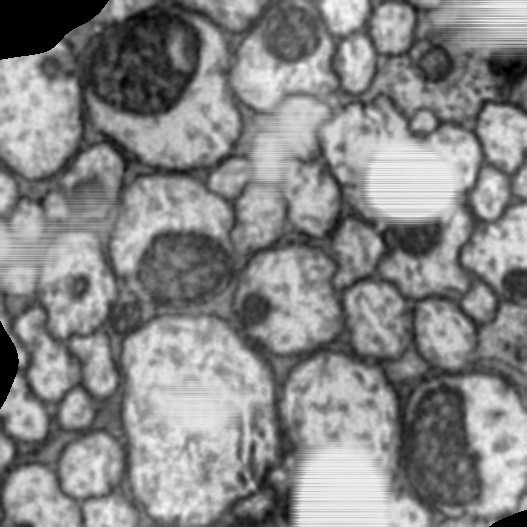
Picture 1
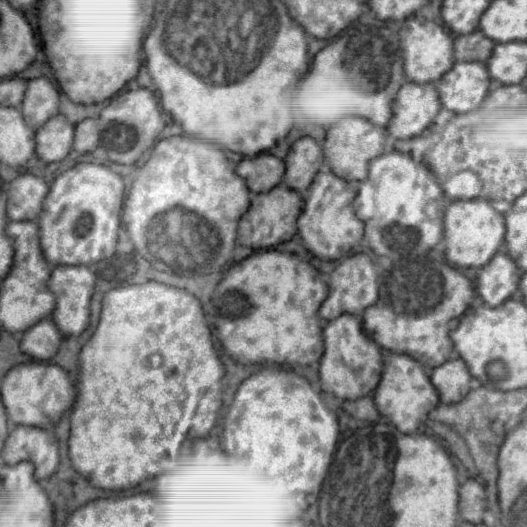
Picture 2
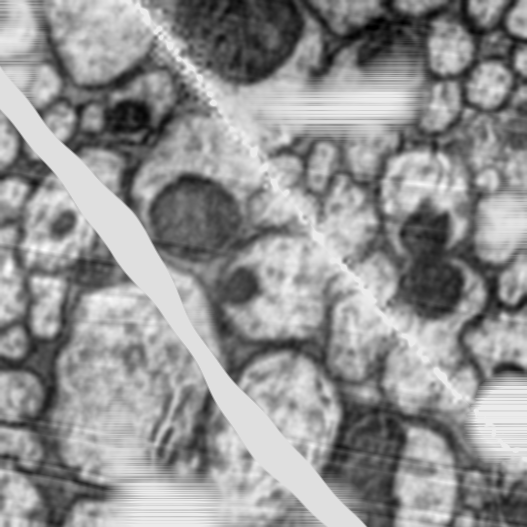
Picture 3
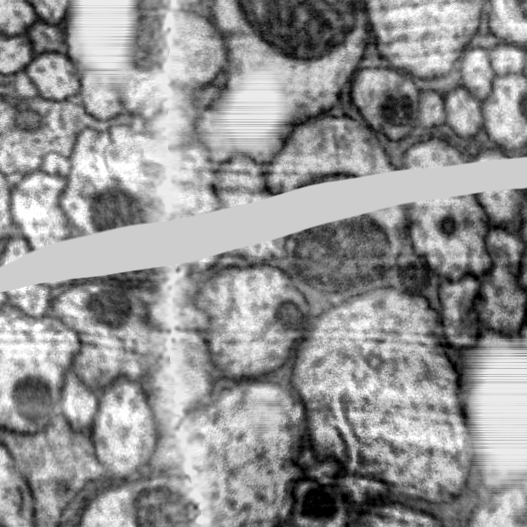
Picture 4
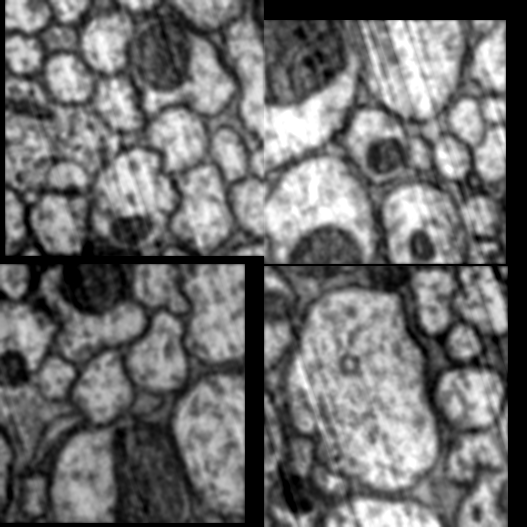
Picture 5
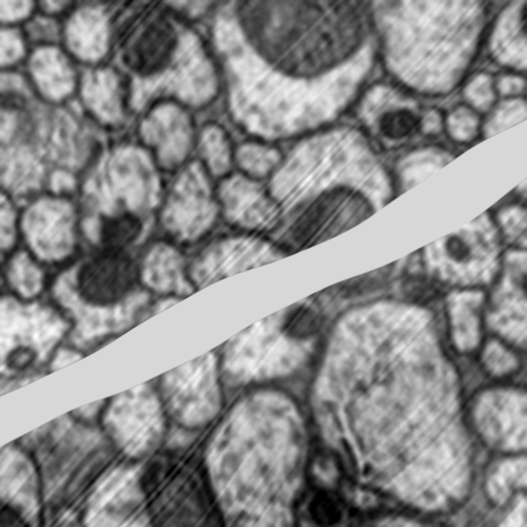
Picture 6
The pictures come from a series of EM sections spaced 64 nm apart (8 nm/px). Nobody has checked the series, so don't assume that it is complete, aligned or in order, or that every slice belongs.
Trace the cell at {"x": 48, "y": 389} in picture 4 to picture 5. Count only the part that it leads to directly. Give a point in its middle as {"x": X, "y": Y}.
{"x": 6, "y": 340}

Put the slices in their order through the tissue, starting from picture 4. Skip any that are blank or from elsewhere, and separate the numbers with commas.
4, 1, 3, 6, 2, 5

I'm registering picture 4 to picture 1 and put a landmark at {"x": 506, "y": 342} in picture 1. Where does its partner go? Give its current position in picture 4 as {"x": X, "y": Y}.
{"x": 71, "y": 466}

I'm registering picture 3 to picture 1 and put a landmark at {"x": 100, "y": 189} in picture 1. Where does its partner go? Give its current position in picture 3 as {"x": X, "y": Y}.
{"x": 146, "y": 114}

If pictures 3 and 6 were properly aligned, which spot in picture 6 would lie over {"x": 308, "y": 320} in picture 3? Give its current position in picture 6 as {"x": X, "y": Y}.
{"x": 238, "y": 365}

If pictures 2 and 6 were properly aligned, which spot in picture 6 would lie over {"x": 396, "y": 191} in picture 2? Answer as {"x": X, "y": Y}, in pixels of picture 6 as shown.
{"x": 126, "y": 185}

